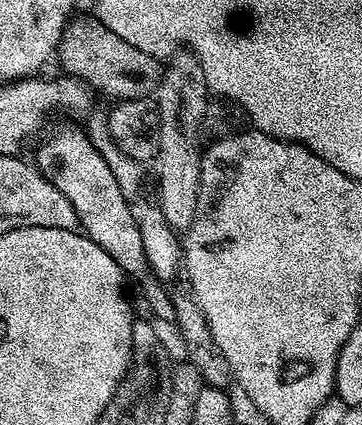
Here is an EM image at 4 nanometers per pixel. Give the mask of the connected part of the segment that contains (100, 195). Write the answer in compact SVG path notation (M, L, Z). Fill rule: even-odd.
M78 128L56 129L47 138L46 144L39 146L36 167L44 178L53 180L56 190L60 190L60 194L64 194L64 198L68 198L68 202L72 202L72 208L78 214L78 222L84 235L92 242L96 242L100 246L100 250L104 250L104 254L108 254L108 258L112 258L112 262L116 262L127 277L135 276L138 280L143 279L142 296L146 299L147 306L160 319L166 320L166 322L173 321L174 311L172 310L170 293L157 277L151 275L149 264L145 258L143 239L140 238L140 226L138 225L139 217L135 210L133 212L130 209L131 201L124 194L120 194L120 185L108 167L108 162L104 162L104 154L100 154L100 150L96 150L93 139L85 131L83 132Z

